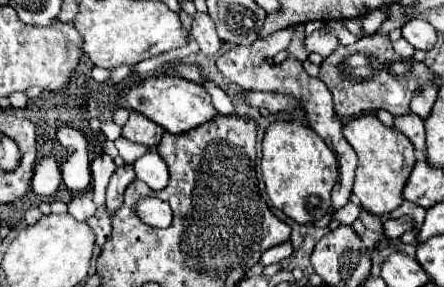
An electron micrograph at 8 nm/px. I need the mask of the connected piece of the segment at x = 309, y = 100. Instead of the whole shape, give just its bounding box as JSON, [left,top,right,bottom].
[217,28,357,210]

